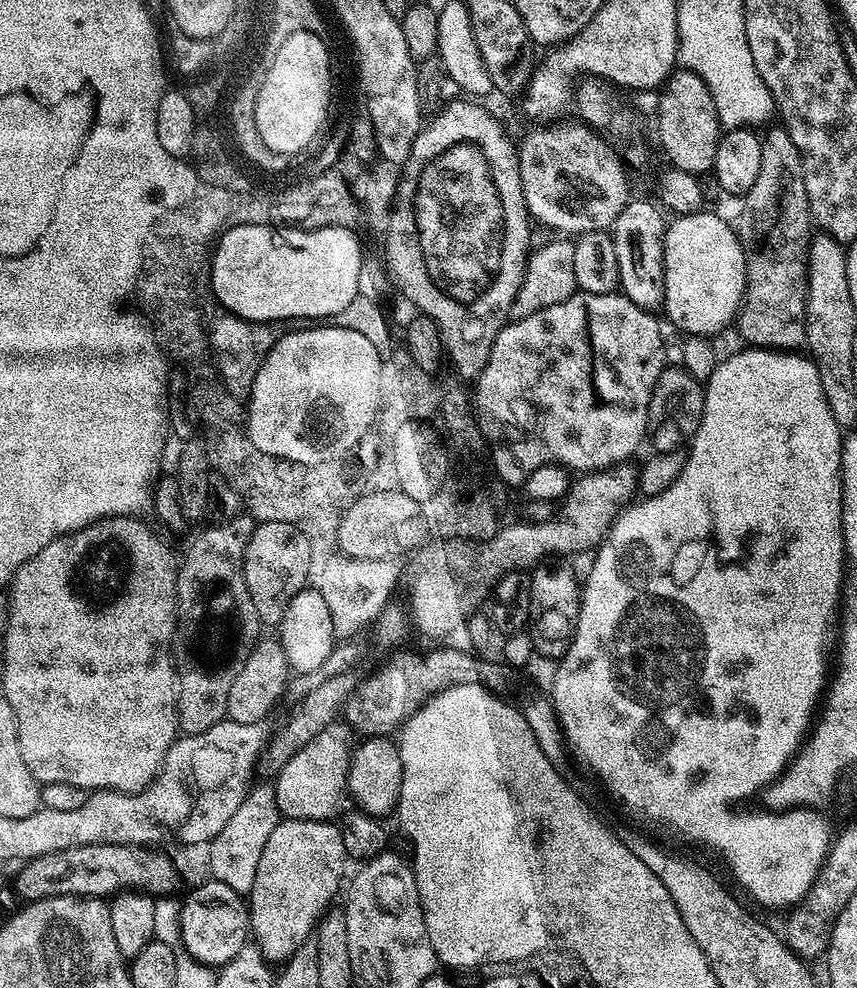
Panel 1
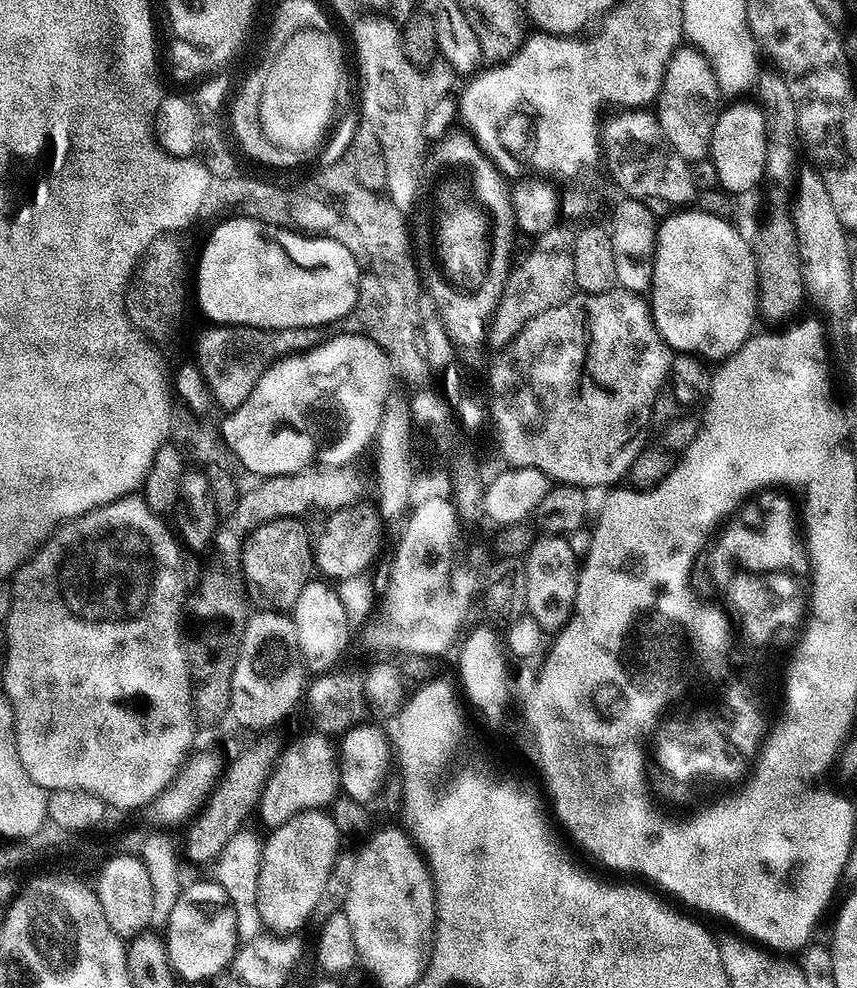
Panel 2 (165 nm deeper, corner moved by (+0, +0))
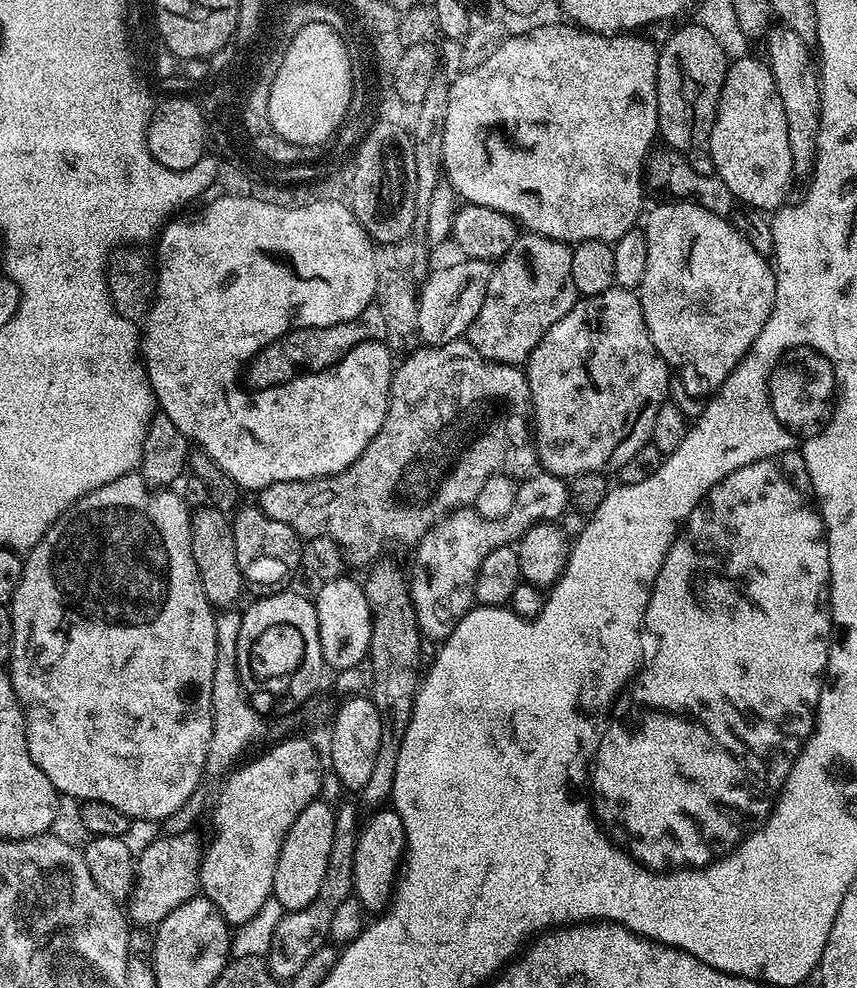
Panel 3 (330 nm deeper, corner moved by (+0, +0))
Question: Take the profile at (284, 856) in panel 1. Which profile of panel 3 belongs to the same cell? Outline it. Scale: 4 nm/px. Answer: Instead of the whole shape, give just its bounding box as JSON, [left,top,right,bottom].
[272,799,336,912]

